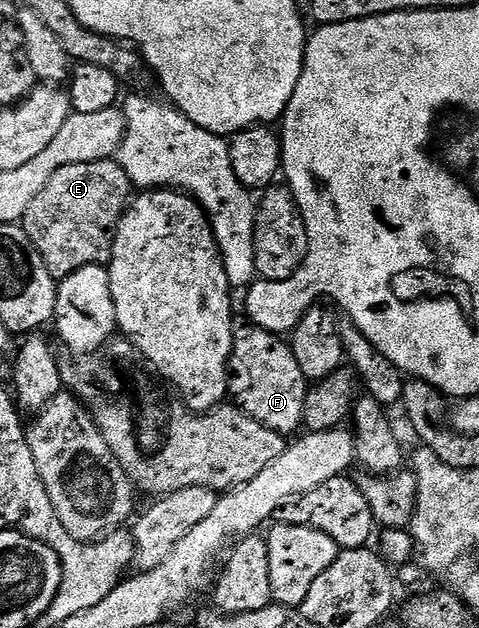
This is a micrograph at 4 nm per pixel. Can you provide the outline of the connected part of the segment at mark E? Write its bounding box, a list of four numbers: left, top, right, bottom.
[22,159,134,282]

